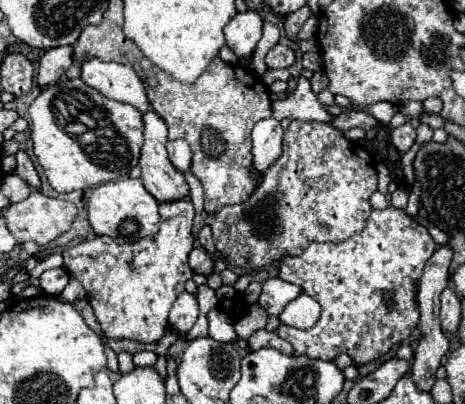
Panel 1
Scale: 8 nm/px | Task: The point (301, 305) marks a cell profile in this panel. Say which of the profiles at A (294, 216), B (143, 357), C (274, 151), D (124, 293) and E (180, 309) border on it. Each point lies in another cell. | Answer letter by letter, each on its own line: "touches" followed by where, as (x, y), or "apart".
A: apart
B: apart
C: apart
D: apart
E: apart

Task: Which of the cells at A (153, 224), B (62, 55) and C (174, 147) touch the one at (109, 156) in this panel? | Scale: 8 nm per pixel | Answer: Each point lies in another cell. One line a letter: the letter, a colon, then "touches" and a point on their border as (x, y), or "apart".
A: touches (109, 181)
B: touches (52, 83)
C: apart

